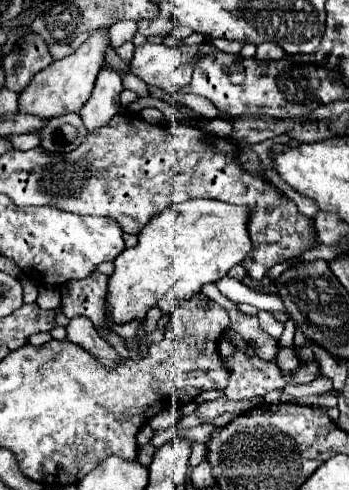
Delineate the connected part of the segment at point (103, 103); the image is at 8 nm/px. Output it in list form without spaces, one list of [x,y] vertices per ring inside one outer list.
[[[103,68],[97,76],[91,98],[79,110],[83,124],[89,132],[105,126],[119,112],[119,94],[123,90],[121,76],[111,68]]]

